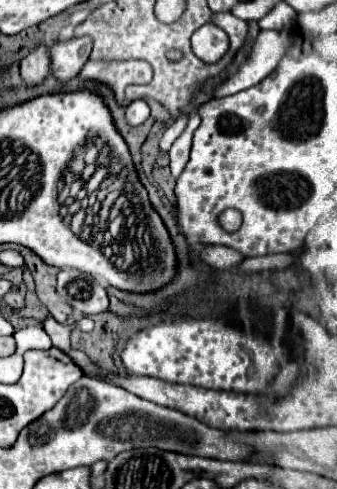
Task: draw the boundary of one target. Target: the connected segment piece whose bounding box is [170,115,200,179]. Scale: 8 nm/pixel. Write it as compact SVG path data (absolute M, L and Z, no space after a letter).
M192 115L188 121L188 127L184 129L184 133L174 141L174 145L170 147L170 171L172 177L180 177L184 165L188 163L188 155L190 155L190 145L192 145L192 135L200 125L200 117Z

